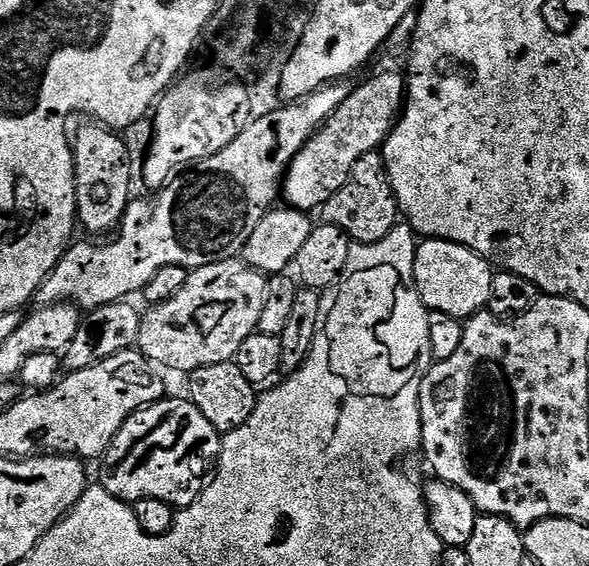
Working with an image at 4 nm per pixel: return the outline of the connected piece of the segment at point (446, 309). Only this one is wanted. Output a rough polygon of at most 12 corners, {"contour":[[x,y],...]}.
{"contour":[[426,239],[414,286],[432,313],[469,319],[495,270],[468,247]]}

